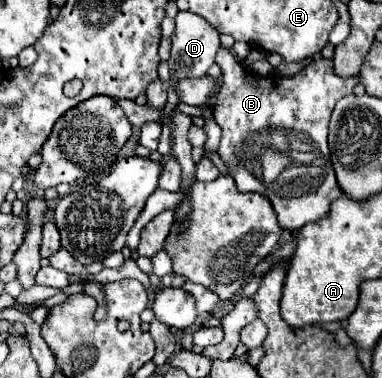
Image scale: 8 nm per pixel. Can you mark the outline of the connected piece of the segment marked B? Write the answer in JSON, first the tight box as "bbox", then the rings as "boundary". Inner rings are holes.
{"bbox":[211,48,359,232],"boundary":[[[225,48],[217,52],[215,62],[223,72],[219,88],[211,98],[213,118],[223,130],[217,154],[227,164],[237,190],[267,196],[279,224],[289,232],[297,232],[307,222],[327,216],[329,204],[341,196],[327,148],[329,116],[339,98],[353,94],[359,76],[339,78],[333,72],[333,62],[319,58],[291,78],[259,78],[249,74],[249,70]],[[265,162],[275,162],[275,166],[281,168],[281,174],[263,176]]]}

